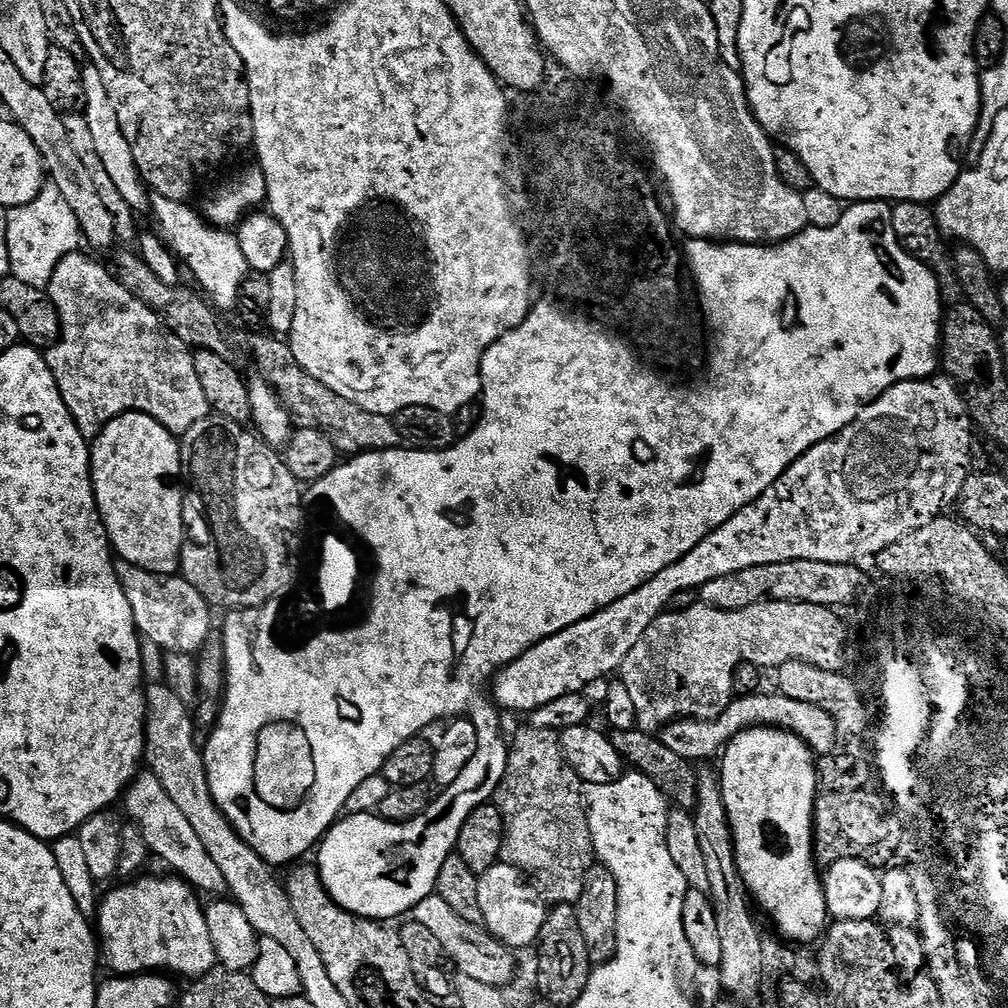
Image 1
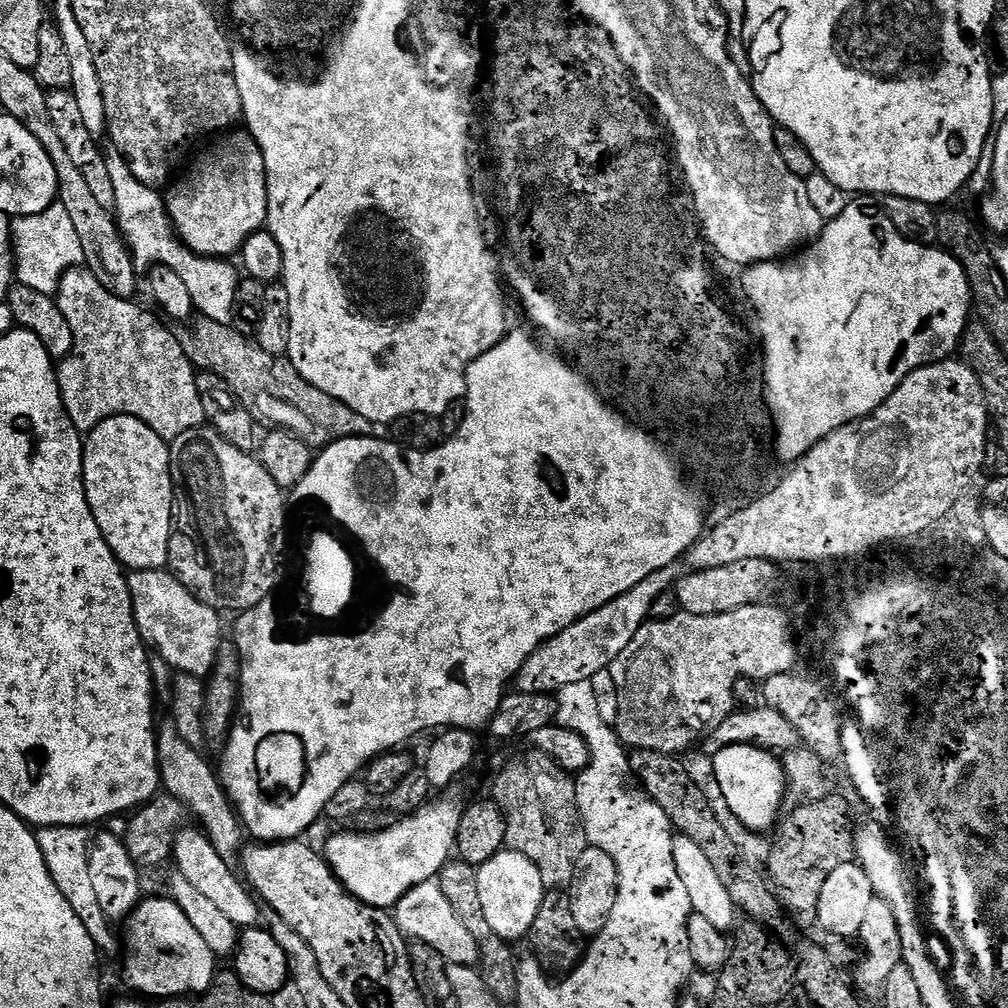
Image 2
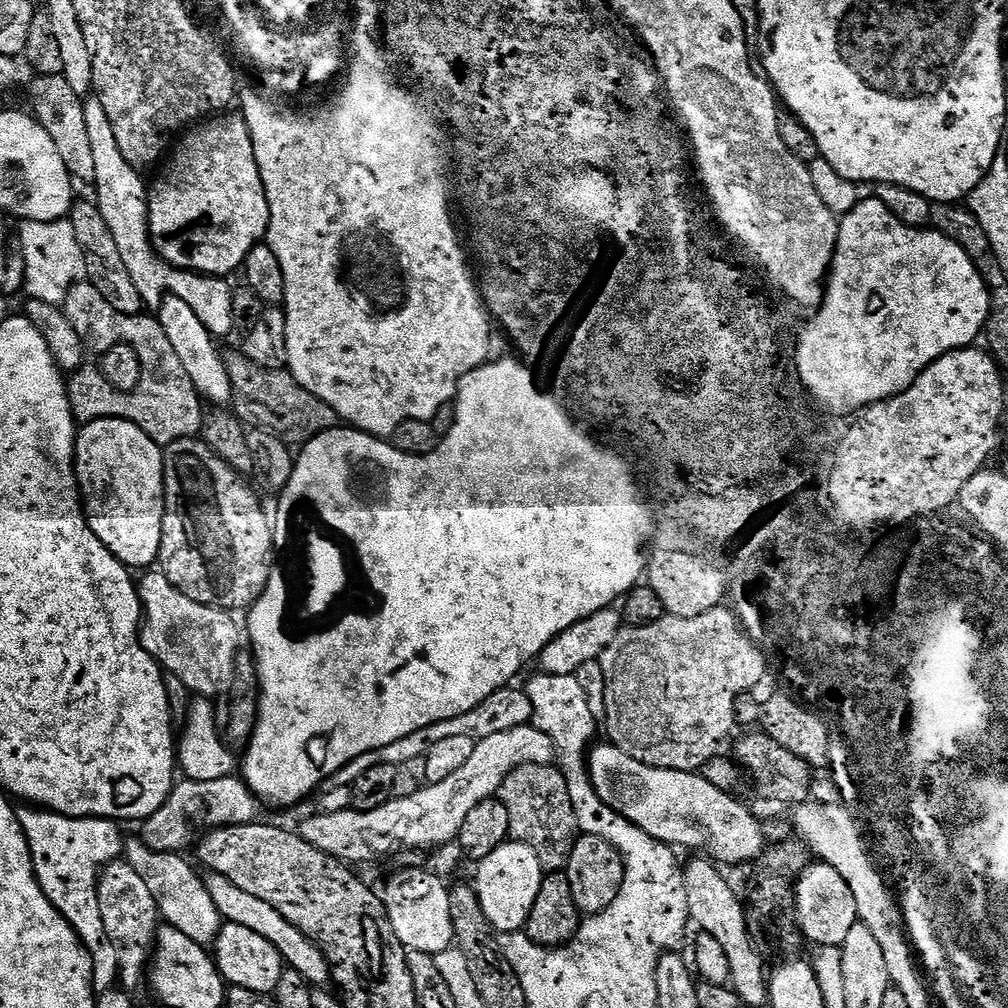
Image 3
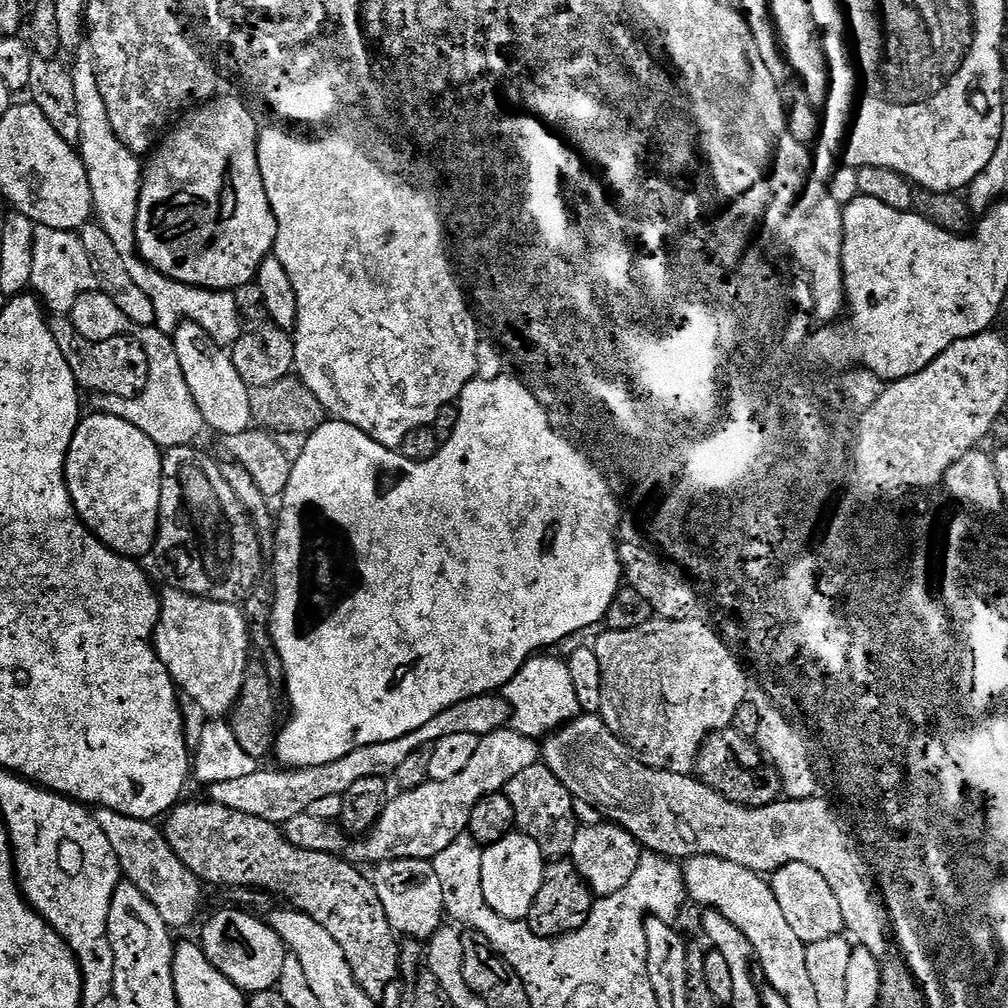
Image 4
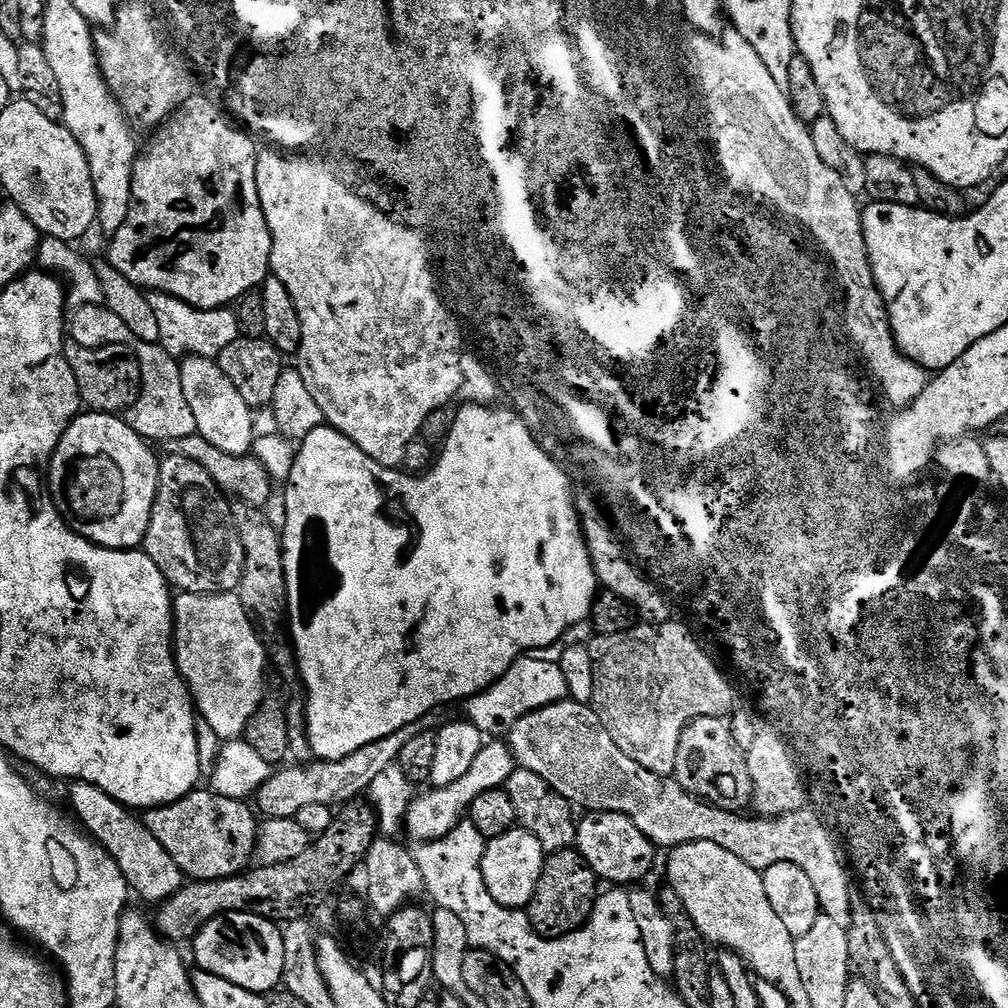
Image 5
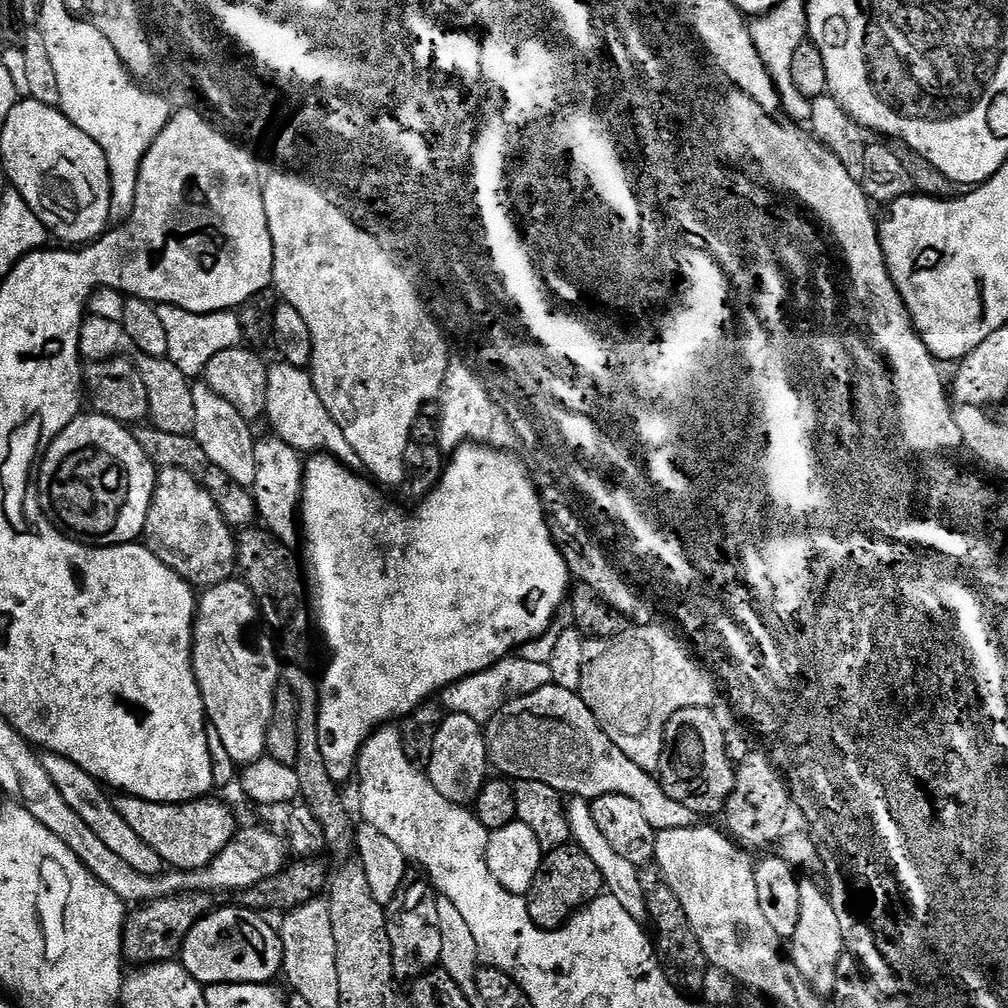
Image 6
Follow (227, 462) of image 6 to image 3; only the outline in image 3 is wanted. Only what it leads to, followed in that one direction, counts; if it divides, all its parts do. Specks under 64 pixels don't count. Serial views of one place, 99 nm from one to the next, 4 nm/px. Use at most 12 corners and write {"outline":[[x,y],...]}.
{"outline":[[166,296],[158,319],[190,382],[212,406],[234,397],[202,318]]}

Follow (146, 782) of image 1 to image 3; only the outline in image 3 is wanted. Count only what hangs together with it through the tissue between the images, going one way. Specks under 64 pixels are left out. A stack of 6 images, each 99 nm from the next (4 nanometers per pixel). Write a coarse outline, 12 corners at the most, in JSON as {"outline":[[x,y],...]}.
{"outline":[[217,872],[204,885],[221,921],[273,944],[309,985],[329,983],[324,951],[274,906]]}

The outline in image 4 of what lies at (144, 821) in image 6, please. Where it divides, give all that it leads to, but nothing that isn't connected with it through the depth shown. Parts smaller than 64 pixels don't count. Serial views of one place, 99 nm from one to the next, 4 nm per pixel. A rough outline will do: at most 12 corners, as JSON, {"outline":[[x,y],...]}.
{"outline":[[207,799],[162,831],[205,885],[277,892],[342,946],[373,1000],[401,975],[355,863]]}

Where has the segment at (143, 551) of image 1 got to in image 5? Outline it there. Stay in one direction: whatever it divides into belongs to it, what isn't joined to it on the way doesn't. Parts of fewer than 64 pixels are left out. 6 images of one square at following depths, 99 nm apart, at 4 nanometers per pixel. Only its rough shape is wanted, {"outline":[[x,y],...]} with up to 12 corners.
{"outline":[[85,411],[46,472],[90,543],[143,545],[160,460],[128,425]]}

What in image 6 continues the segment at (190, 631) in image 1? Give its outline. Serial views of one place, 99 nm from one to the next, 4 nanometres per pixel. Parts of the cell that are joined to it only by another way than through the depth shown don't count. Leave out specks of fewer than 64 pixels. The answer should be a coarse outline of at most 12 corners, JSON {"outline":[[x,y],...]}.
{"outline":[[243,579],[203,589],[192,669],[237,766],[265,755],[282,684]]}

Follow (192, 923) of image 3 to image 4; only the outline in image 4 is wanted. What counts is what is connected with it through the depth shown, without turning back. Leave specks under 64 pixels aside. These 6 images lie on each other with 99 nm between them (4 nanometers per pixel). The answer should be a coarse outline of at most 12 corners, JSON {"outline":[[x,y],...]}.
{"outline":[[94,815],[123,879],[169,929],[200,912],[202,882],[155,823]]}

